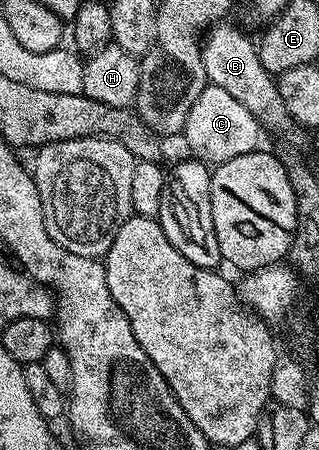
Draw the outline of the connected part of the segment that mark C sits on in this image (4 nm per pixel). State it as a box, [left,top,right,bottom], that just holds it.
[183,84,263,164]

